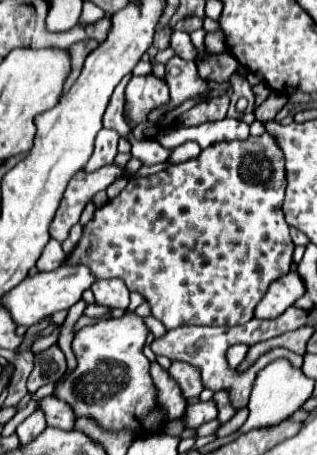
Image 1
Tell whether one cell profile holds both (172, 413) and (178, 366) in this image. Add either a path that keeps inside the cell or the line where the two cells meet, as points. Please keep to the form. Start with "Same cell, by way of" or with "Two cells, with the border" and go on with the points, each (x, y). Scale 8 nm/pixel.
Two cells, with the border (168, 371), (169, 375), (177, 382), (178, 388), (180, 389), (182, 396), (185, 397), (185, 399), (187, 400)

